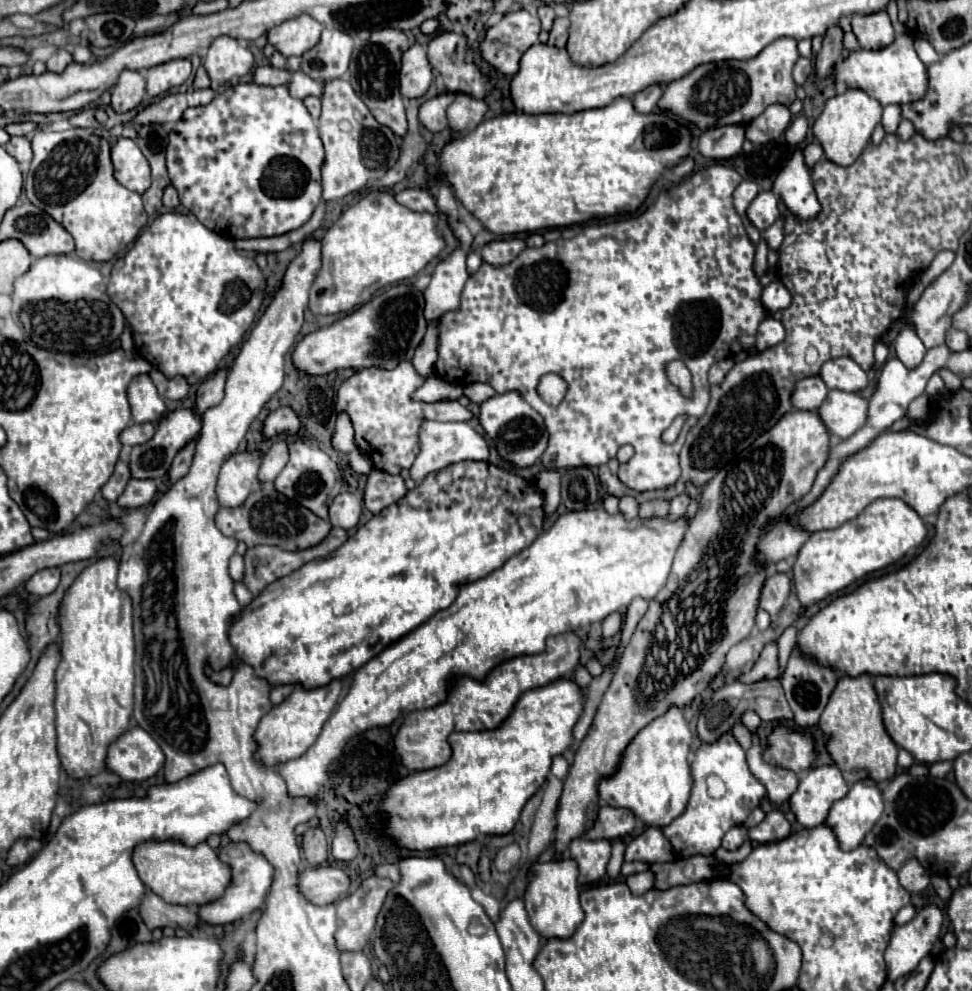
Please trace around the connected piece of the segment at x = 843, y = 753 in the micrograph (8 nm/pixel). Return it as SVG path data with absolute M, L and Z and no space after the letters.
M843 676L833 690L827 708L821 714L819 730L827 736L827 752L843 772L845 782L851 786L859 780L871 778L873 782L891 780L897 770L897 746L889 738L883 728L881 706L877 702L877 694L871 686L869 676L849 678Z

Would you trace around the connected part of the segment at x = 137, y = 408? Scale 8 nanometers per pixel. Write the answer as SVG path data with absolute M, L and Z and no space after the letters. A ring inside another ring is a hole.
M147 374L133 378L127 390L133 422L157 422L165 414L165 402L157 394L155 384Z

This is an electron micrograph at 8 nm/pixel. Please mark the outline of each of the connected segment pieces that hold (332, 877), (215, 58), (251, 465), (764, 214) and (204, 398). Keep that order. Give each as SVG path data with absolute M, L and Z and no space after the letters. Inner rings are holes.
M305 868L299 872L299 892L317 906L331 904L349 890L349 878L339 868Z
M223 36L211 44L203 66L213 82L225 84L231 78L243 76L253 68L253 54L239 40Z
M233 454L229 456L217 476L217 500L219 506L231 508L241 506L245 498L259 488L257 482L257 468L259 468L259 454Z
M759 192L757 198L747 208L749 222L759 230L767 230L779 218L779 200L773 192Z
M221 368L197 388L197 404L195 404L197 414L203 414L207 408L221 402L227 374L229 374L229 368Z

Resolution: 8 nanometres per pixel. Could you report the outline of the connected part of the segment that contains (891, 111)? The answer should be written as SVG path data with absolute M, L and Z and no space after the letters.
M891 104L883 110L883 128L885 128L885 134L893 134L897 130L897 124L901 122L901 110L897 104Z

